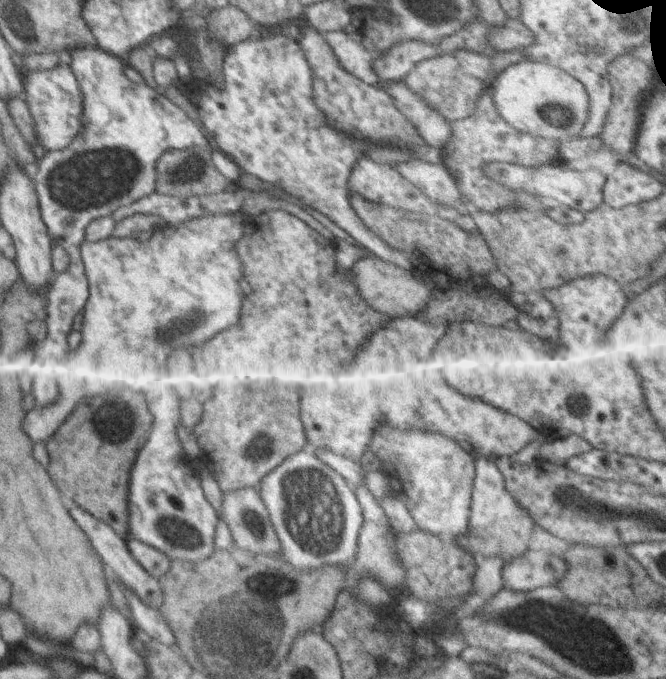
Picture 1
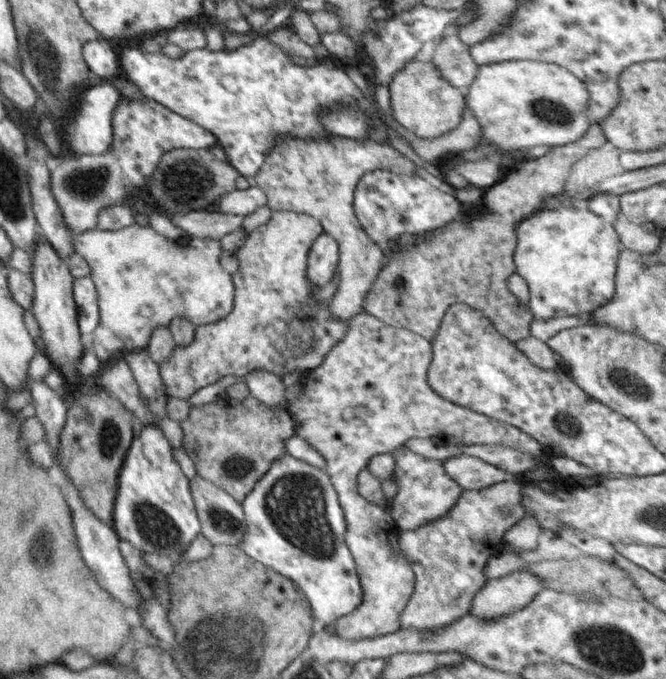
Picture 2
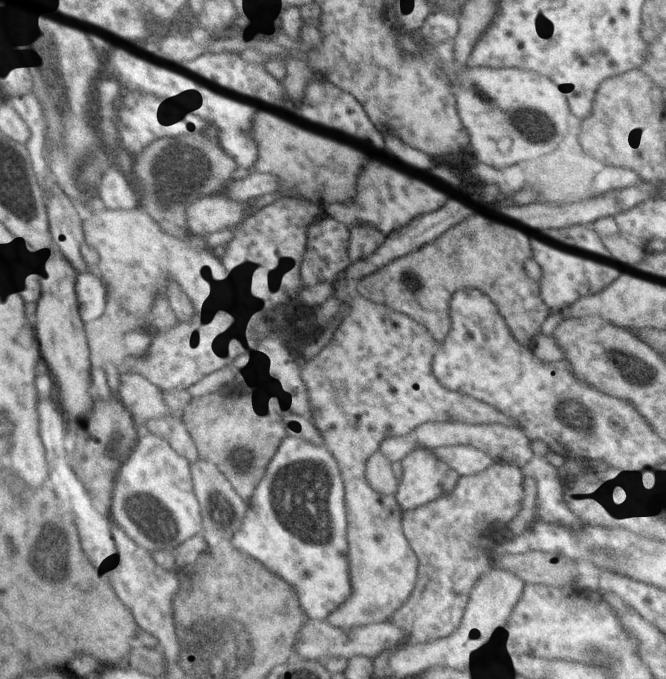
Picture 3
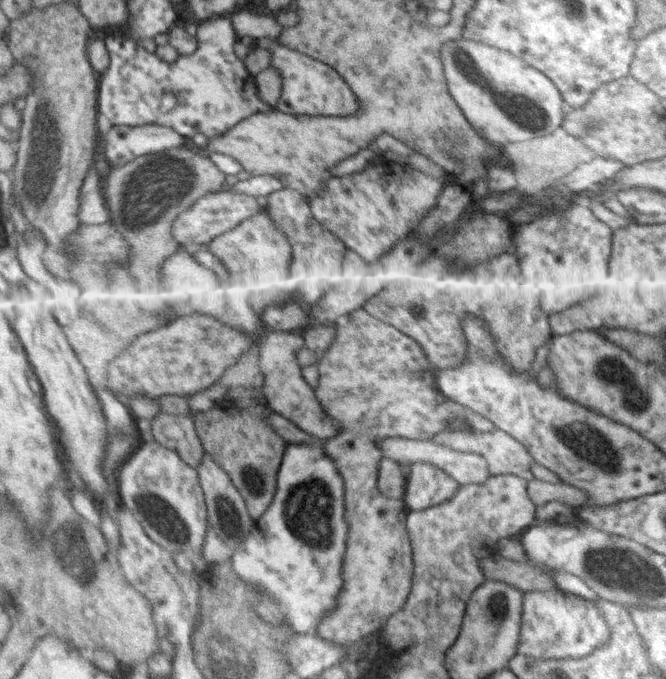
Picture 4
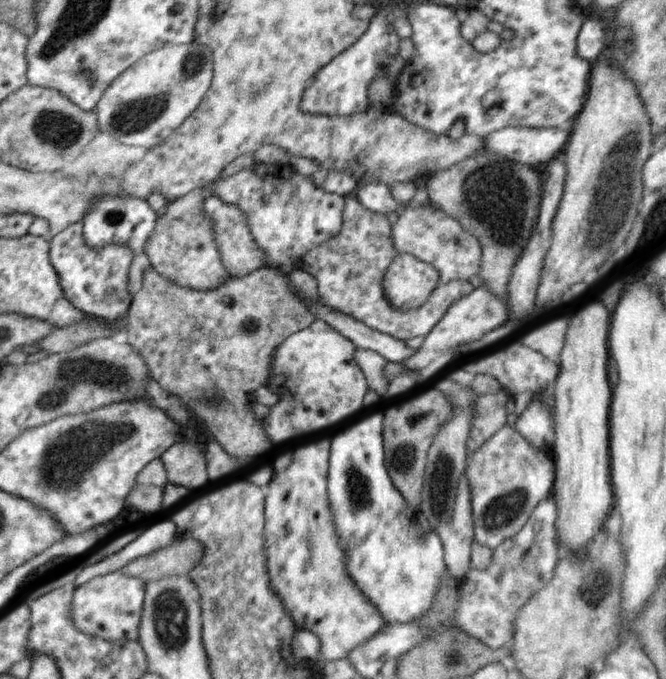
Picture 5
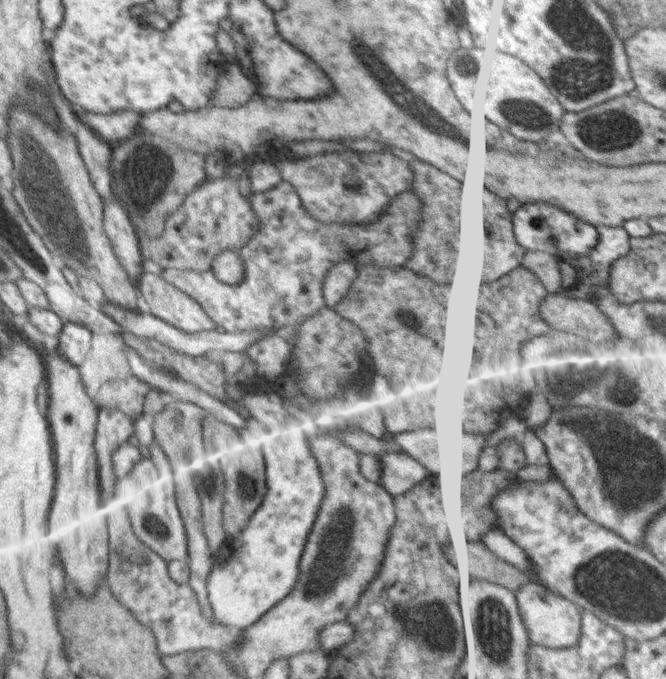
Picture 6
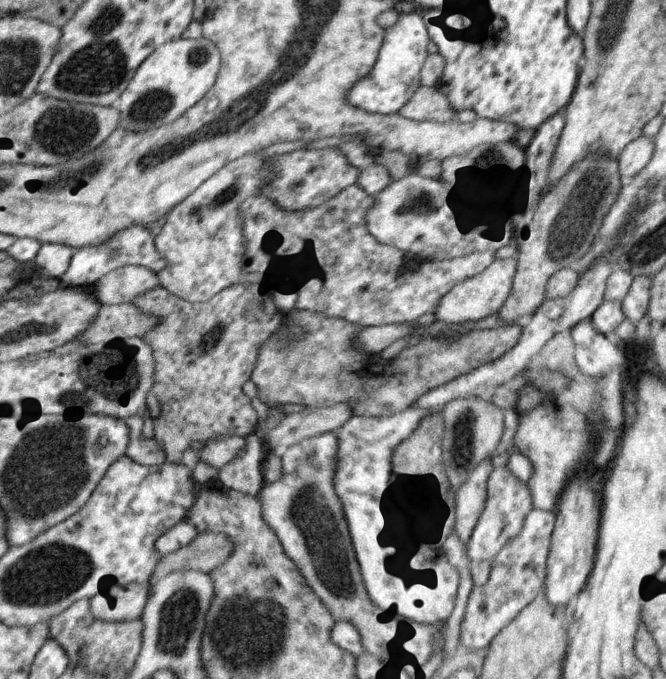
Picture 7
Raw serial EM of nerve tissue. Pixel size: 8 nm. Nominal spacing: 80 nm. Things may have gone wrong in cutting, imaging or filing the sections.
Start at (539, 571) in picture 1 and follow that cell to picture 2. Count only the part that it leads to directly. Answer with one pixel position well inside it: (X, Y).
(502, 595)

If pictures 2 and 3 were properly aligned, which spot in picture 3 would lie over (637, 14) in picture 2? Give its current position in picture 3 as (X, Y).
(620, 20)

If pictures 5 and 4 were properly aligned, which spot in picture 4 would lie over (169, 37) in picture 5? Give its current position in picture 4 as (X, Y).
(483, 32)

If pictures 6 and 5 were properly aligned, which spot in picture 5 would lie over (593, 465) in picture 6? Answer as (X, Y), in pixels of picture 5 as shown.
(93, 472)

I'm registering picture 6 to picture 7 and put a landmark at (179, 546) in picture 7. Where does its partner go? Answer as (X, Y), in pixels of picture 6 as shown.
(492, 554)

